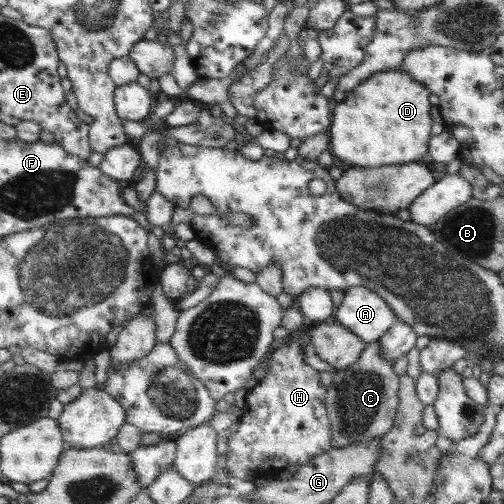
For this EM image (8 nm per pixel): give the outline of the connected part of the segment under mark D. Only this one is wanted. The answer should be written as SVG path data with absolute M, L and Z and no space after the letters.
M399 69L380 70L359 82L339 104L331 106L329 151L341 167L378 167L395 163L424 163L429 129L429 92Z

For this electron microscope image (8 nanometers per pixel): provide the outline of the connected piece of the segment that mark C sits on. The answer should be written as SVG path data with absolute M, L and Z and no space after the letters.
M378 342L367 345L355 362L336 370L331 375L331 383L325 387L324 405L332 448L381 439L393 425L398 405L398 376L391 369L393 360L380 355Z

